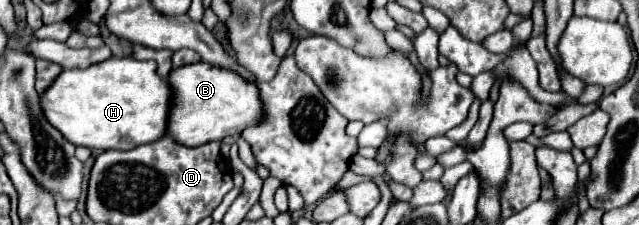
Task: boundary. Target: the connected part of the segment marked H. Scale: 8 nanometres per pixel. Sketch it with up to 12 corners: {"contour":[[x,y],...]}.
{"contour":[[156,62],[62,70],[40,98],[66,140],[130,150],[168,132]]}

